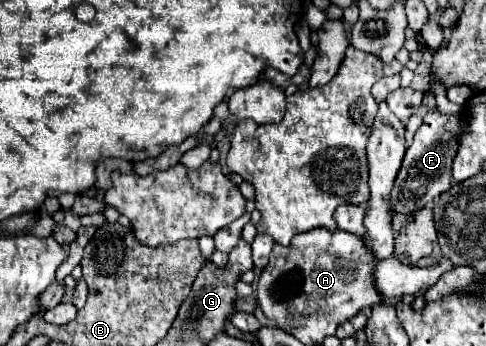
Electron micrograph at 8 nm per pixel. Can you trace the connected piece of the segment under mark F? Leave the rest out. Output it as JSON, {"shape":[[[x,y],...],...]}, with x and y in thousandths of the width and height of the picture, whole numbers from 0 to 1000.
{"shape":[[[897,309],[872,332],[872,355],[868,355],[868,367],[856,379],[856,390],[852,390],[852,402],[848,402],[848,419],[840,425],[840,436],[835,436],[835,448],[831,448],[827,483],[823,483],[823,494],[819,494],[819,512],[815,512],[815,523],[811,523],[811,546],[802,552],[802,610],[807,610],[807,616],[848,621],[852,610],[860,610],[860,604],[877,598],[885,581],[893,581],[893,569],[901,569],[901,564],[909,564],[918,546],[926,546],[926,517],[930,517],[930,465],[934,465],[934,442],[942,442],[942,361],[951,361],[951,332],[955,332],[955,321],[934,327],[934,332],[914,332],[914,327],[905,327]]]}

